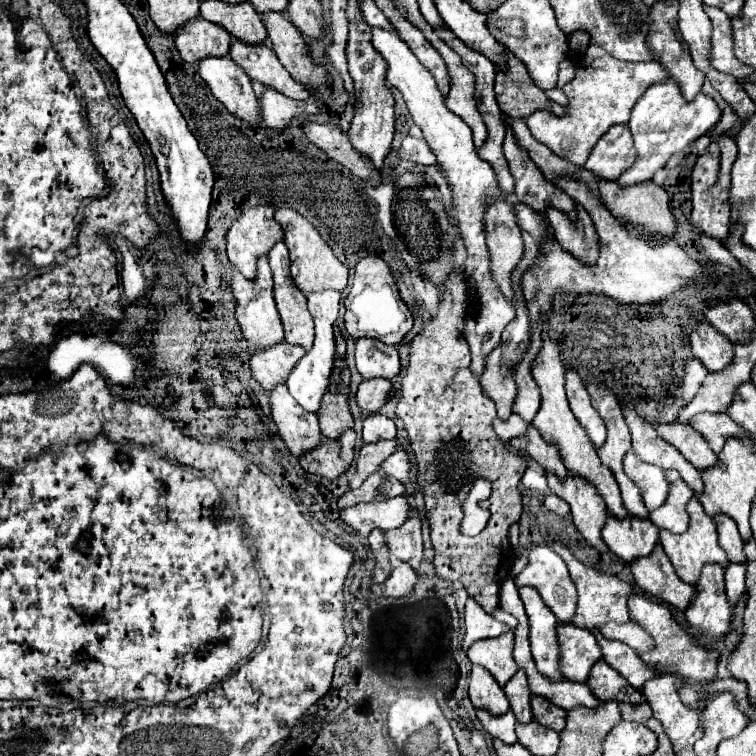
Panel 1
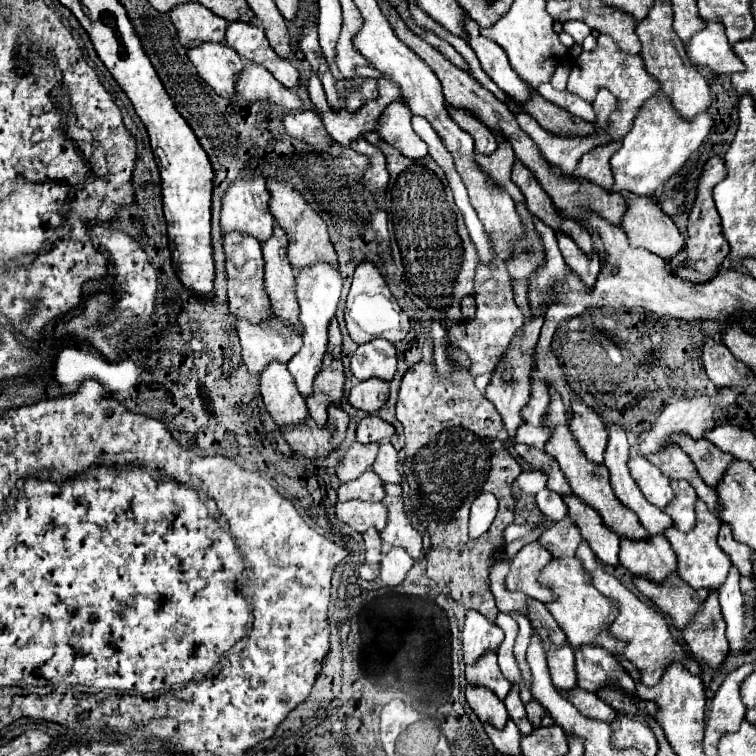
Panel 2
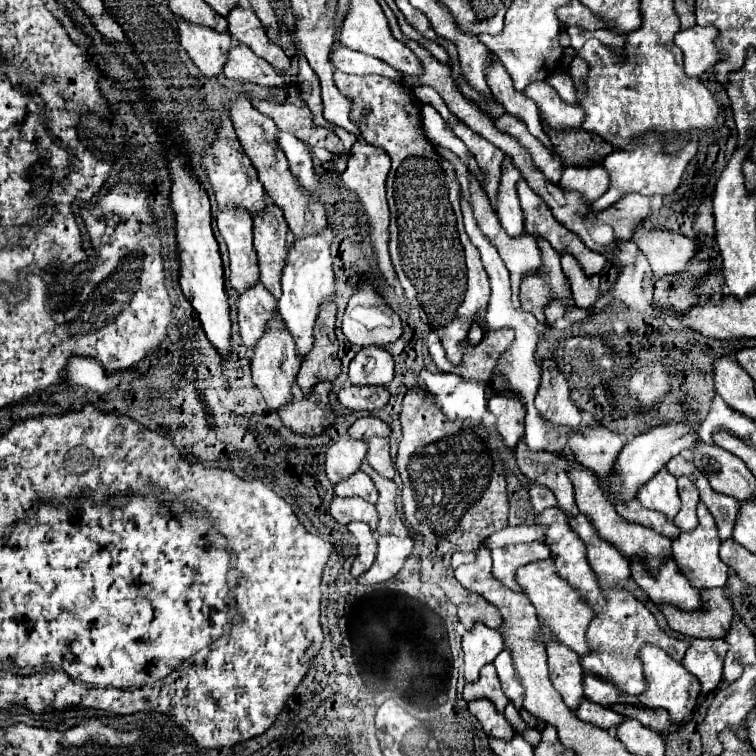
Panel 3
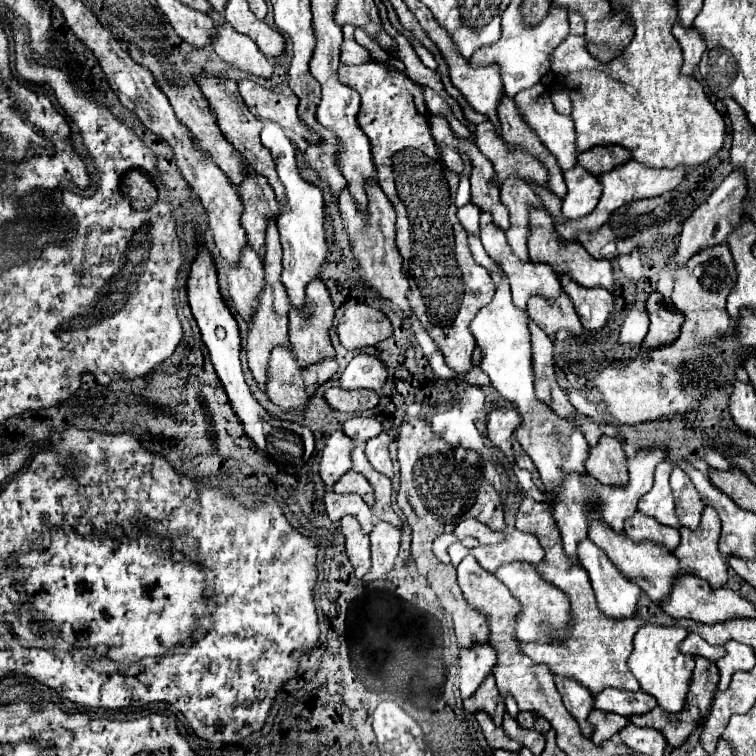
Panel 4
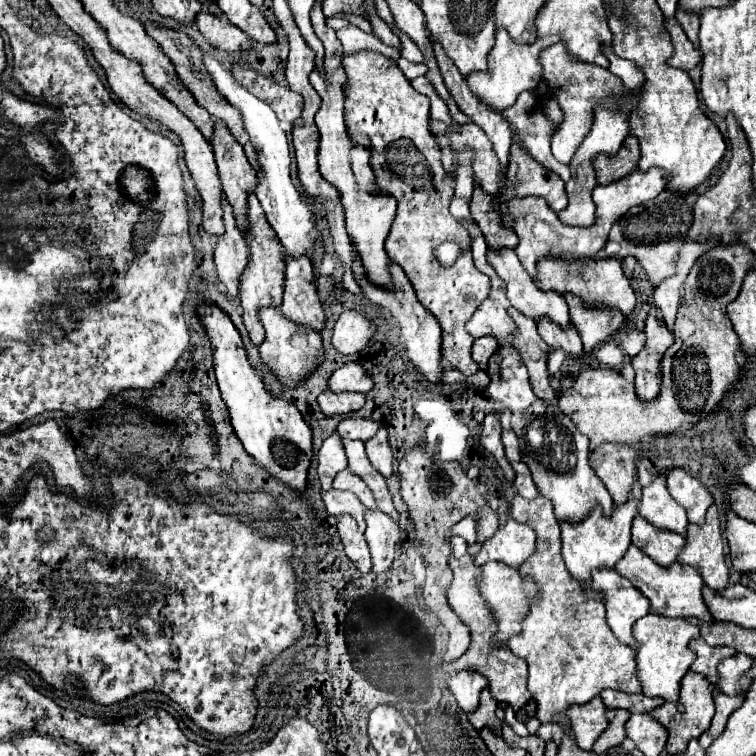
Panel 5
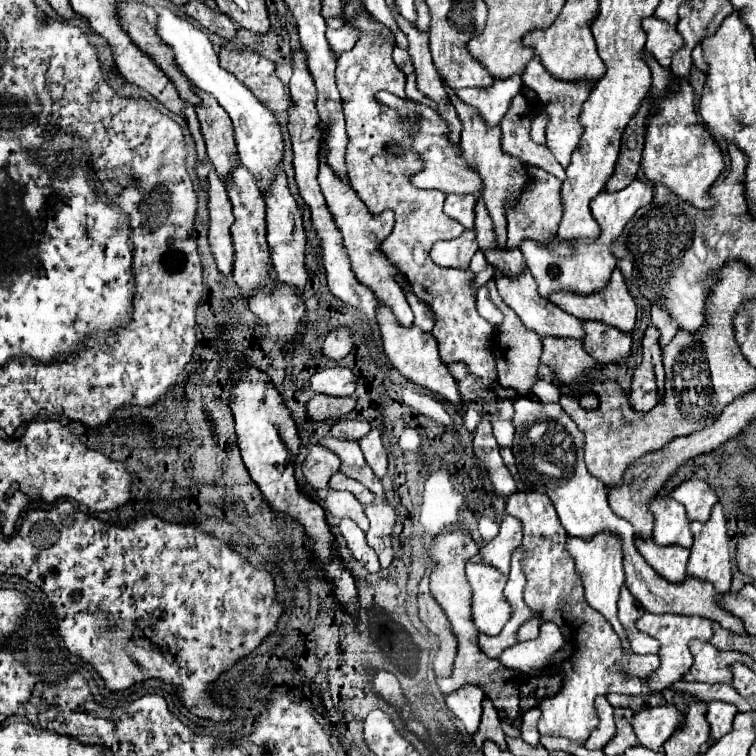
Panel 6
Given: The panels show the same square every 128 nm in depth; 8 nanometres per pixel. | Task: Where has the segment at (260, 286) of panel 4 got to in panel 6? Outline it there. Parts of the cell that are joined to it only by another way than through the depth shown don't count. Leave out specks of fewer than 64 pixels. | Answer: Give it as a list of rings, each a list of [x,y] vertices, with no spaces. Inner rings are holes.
[[[212,172],[208,176],[208,210],[210,210],[210,248],[216,258],[218,270],[224,276],[230,276],[232,264],[234,264],[234,244],[230,236],[230,226],[232,226],[232,204],[228,200],[228,192],[224,182]]]

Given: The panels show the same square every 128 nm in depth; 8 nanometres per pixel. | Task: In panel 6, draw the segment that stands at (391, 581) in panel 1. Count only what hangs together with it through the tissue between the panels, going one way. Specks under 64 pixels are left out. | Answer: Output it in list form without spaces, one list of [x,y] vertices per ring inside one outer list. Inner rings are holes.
[[[374,500],[370,506],[366,506],[366,516],[370,520],[366,542],[378,554],[380,568],[388,568],[394,558],[392,550],[392,528],[396,522],[394,508],[382,500]]]

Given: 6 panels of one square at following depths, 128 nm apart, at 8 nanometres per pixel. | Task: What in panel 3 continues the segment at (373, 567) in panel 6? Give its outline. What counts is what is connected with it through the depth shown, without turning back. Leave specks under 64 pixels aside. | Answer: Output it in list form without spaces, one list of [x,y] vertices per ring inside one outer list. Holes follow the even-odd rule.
[[[352,522],[352,524],[348,524],[348,530],[358,538],[358,556],[352,564],[352,576],[358,578],[372,566],[372,562],[376,558],[378,540],[374,538],[374,532],[370,530],[370,526],[364,522]]]

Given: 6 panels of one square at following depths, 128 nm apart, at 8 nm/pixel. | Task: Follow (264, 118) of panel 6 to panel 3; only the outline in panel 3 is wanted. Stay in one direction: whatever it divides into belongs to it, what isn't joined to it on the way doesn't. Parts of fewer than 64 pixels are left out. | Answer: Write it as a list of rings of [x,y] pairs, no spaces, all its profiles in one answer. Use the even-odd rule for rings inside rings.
[[[280,132],[278,144],[286,152],[286,158],[290,162],[292,174],[298,178],[298,182],[312,194],[316,196],[316,178],[314,178],[314,168],[312,168],[312,158],[310,150],[304,142],[300,142],[296,136],[290,136],[288,132]],[[306,236],[300,240],[290,240],[288,260],[282,274],[282,296],[278,300],[278,308],[290,334],[294,336],[296,354],[300,360],[304,360],[314,346],[314,324],[316,324],[320,306],[326,302],[332,302],[334,294],[336,294],[336,278],[332,270],[330,246],[326,238]]]

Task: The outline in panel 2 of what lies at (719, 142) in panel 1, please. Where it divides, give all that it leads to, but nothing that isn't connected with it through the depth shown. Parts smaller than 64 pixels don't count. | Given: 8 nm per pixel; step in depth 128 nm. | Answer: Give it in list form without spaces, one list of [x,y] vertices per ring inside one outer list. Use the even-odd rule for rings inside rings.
[[[712,156],[700,178],[698,178],[698,194],[696,194],[696,202],[694,202],[694,208],[688,216],[688,242],[686,242],[686,258],[684,262],[688,264],[688,268],[680,268],[678,274],[684,278],[684,280],[692,280],[692,282],[706,282],[710,280],[718,266],[722,264],[722,260],[728,256],[728,242],[724,240],[724,234],[722,234],[722,228],[720,228],[720,214],[716,212],[716,206],[714,206],[714,198],[712,198],[712,190],[714,186],[724,180],[726,176],[726,166],[724,166],[724,158],[722,156]]]

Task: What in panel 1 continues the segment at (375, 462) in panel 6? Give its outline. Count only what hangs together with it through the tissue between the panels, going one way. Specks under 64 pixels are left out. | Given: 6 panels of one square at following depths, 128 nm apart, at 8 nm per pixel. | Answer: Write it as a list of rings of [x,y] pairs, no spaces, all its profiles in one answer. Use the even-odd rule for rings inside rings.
[[[398,448],[392,456],[388,456],[388,460],[384,460],[382,470],[388,476],[394,476],[396,480],[400,480],[402,484],[408,484],[408,476],[410,476],[410,456]]]

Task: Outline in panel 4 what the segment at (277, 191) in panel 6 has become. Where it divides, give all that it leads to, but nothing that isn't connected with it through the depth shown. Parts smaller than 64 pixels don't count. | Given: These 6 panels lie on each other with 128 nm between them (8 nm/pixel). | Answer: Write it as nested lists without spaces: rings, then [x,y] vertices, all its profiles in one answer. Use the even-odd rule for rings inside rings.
[[[314,280],[308,286],[308,312],[304,312],[304,316],[300,316],[300,312],[296,312],[294,308],[290,310],[290,344],[292,344],[292,354],[296,356],[296,360],[298,360],[298,364],[302,368],[318,364],[324,358],[336,358],[336,352],[334,352],[332,342],[330,342],[330,328],[332,328],[334,312],[336,312],[336,308],[334,308],[332,298],[330,298],[326,286],[322,284],[322,280]]]

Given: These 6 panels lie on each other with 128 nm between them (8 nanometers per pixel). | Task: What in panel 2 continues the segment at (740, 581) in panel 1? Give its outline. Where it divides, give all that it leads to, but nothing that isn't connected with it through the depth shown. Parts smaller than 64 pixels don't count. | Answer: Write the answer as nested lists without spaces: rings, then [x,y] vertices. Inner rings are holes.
[[[732,566],[730,574],[726,578],[726,584],[720,586],[720,606],[724,620],[728,624],[726,636],[730,642],[732,654],[740,652],[746,646],[746,636],[744,636],[744,610],[742,610],[742,592],[738,588],[740,582],[740,572]]]

